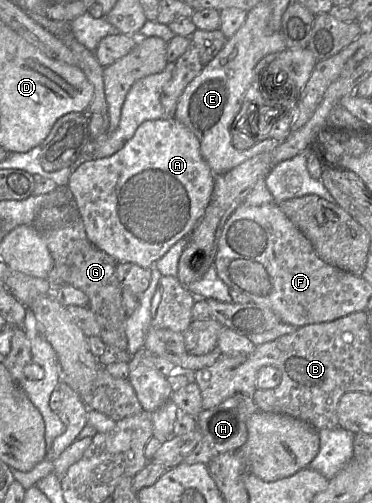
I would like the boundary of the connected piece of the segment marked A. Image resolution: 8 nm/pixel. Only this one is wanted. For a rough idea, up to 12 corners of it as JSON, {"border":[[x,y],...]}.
{"border":[[147,120],[71,173],[87,238],[151,269],[215,178],[194,133]]}

